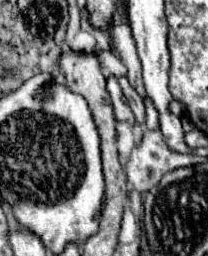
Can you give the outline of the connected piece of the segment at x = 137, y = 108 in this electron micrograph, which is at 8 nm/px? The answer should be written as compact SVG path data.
M120 77L118 79L120 81L120 87L122 87L122 91L124 91L124 95L126 95L126 99L128 99L128 105L130 105L130 109L132 109L132 113L136 115L136 123L140 125L140 127L144 127L146 125L146 121L144 121L144 101L138 97L138 93L130 87L130 83L128 83L128 79L126 77Z

